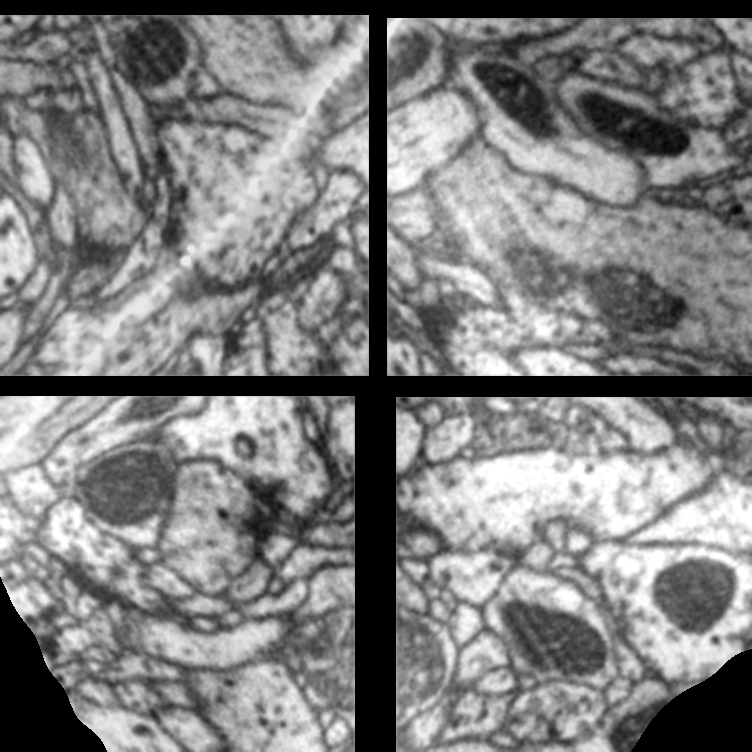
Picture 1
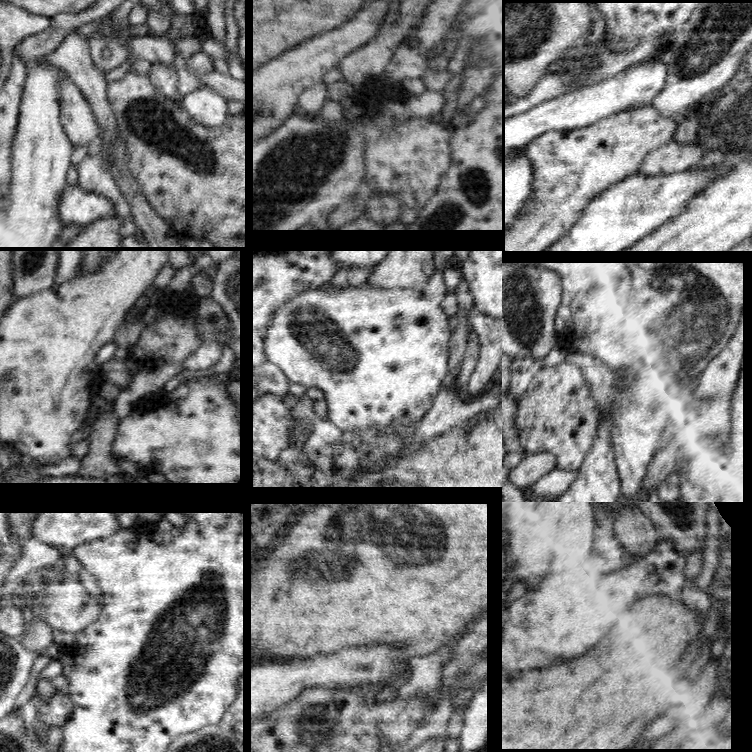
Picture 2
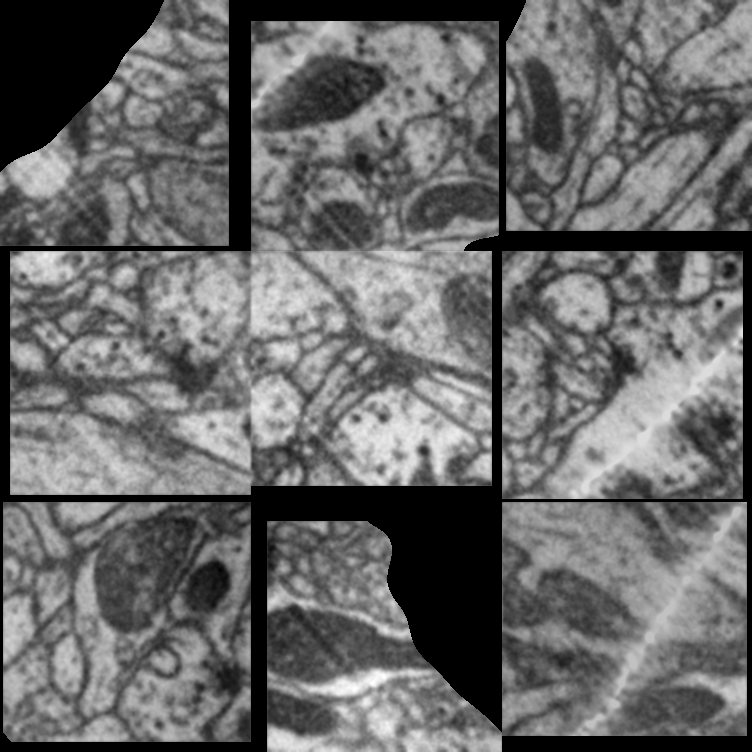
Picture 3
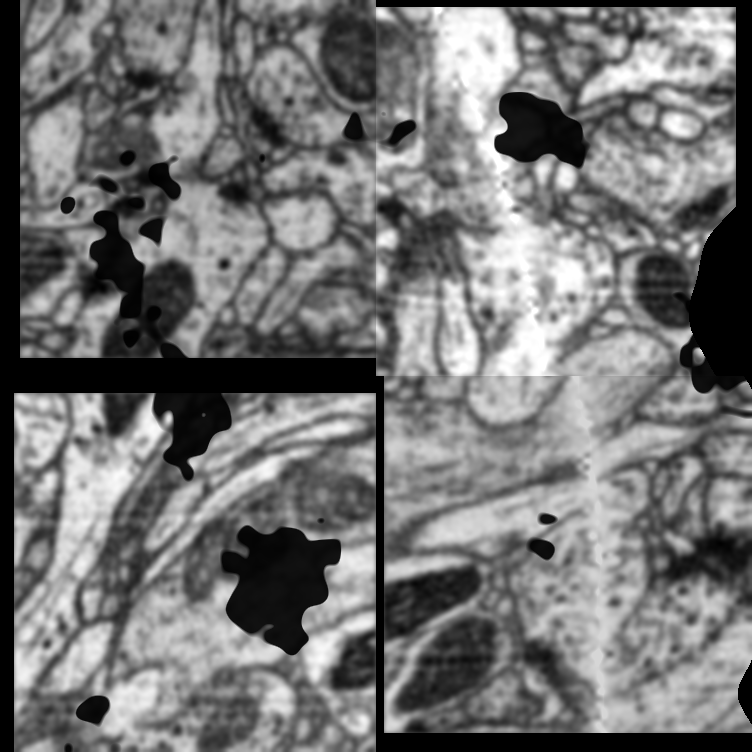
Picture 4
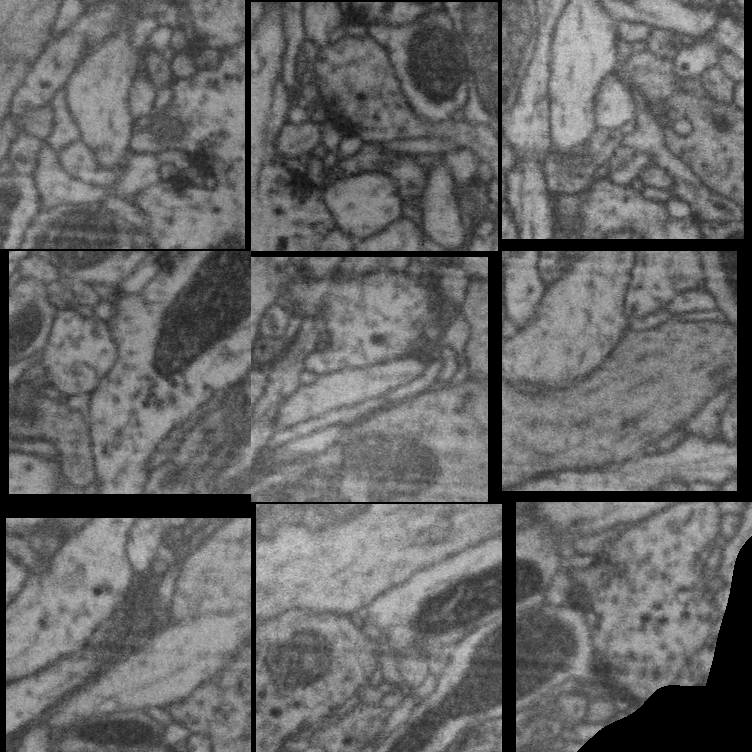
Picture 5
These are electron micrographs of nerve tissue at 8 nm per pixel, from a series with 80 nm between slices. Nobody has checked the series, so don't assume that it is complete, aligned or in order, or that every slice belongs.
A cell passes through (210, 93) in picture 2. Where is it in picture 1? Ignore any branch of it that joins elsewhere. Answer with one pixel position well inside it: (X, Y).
(34, 178)

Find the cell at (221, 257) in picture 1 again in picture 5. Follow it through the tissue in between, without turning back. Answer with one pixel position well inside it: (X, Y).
(667, 263)

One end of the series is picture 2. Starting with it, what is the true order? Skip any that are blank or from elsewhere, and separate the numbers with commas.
2, 3, 5, 4, 1

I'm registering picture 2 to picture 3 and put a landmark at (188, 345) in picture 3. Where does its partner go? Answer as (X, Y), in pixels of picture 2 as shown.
(376, 113)

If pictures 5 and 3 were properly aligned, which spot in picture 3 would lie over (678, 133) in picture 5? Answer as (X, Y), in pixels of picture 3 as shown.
(579, 108)

